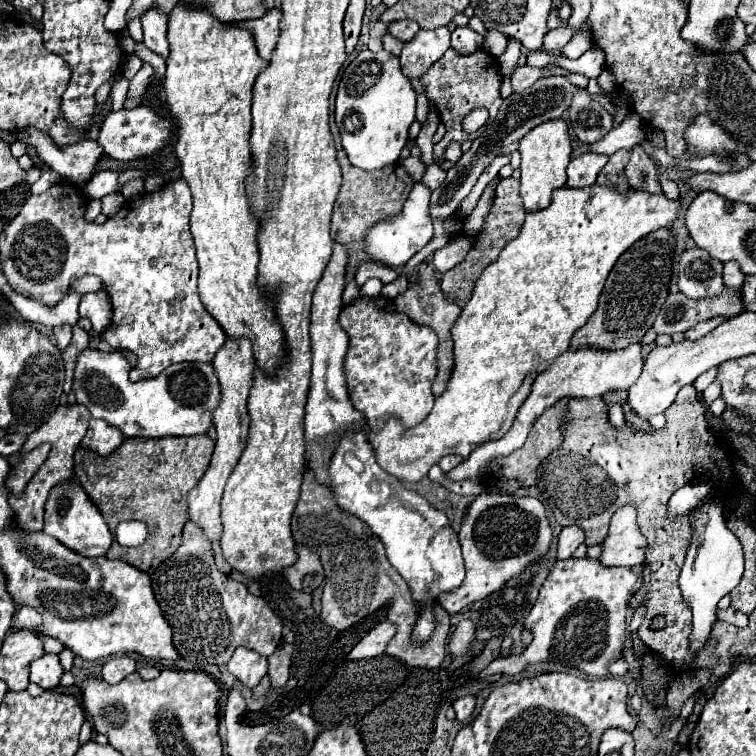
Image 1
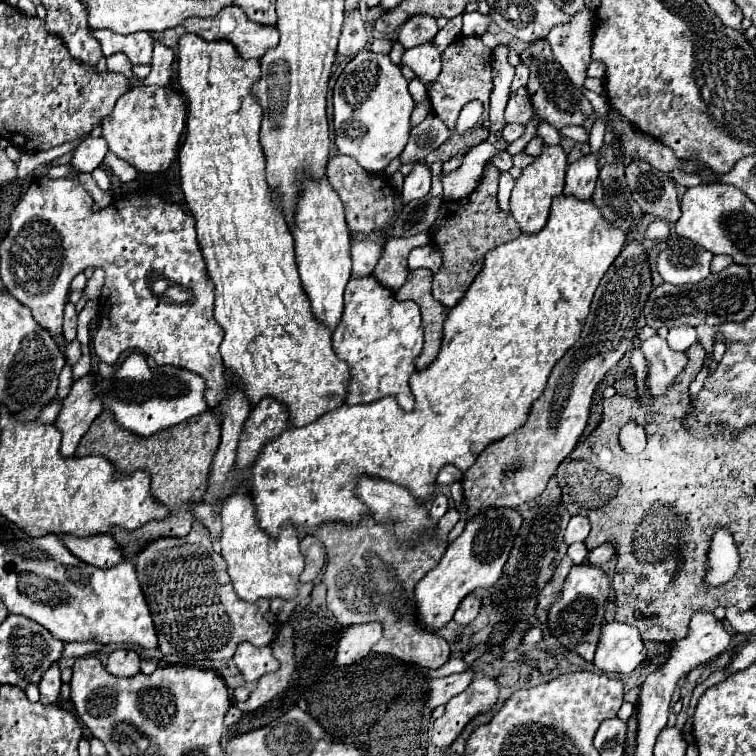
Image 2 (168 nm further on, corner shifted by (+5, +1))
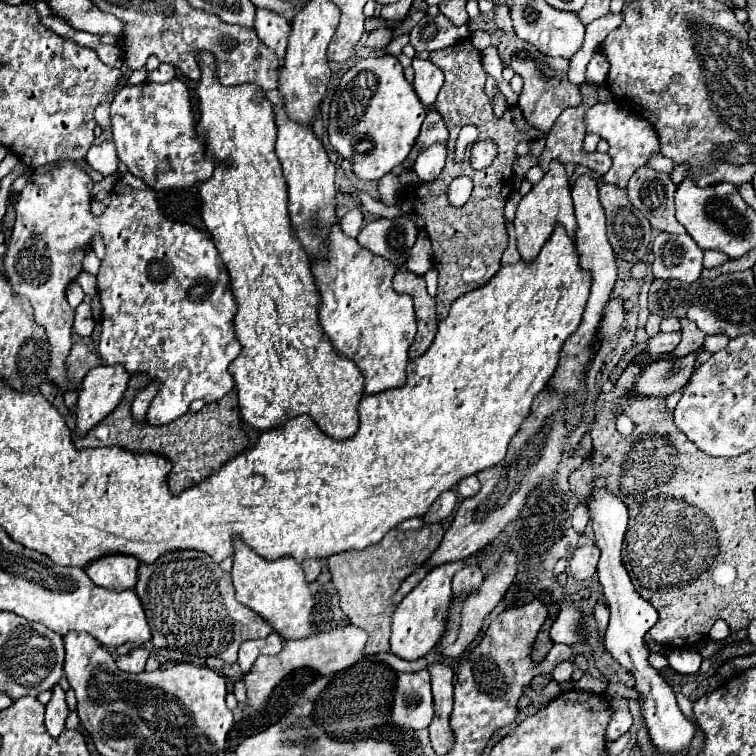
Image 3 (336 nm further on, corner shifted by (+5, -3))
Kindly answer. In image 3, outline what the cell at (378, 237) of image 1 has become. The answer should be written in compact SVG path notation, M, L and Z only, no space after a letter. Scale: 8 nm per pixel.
M445 144L431 146L431 148L427 148L425 152L419 154L419 158L415 160L413 170L421 180L435 180L445 166L445 158L447 158Z

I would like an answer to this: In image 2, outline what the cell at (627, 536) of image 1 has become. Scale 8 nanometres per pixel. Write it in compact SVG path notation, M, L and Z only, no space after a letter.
M605 542L605 544L589 550L587 560L589 560L589 564L593 564L593 566L601 566L601 564L605 564L607 560L611 560L613 554L615 554L615 546L613 546L611 542Z

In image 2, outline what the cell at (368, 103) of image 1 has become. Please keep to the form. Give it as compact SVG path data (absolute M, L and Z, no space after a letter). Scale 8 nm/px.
M367 50L359 52L337 78L333 106L337 150L351 156L367 172L377 174L385 170L385 166L403 152L411 132L409 116L415 102L407 90L407 80L401 74L401 68L395 66L389 56Z

